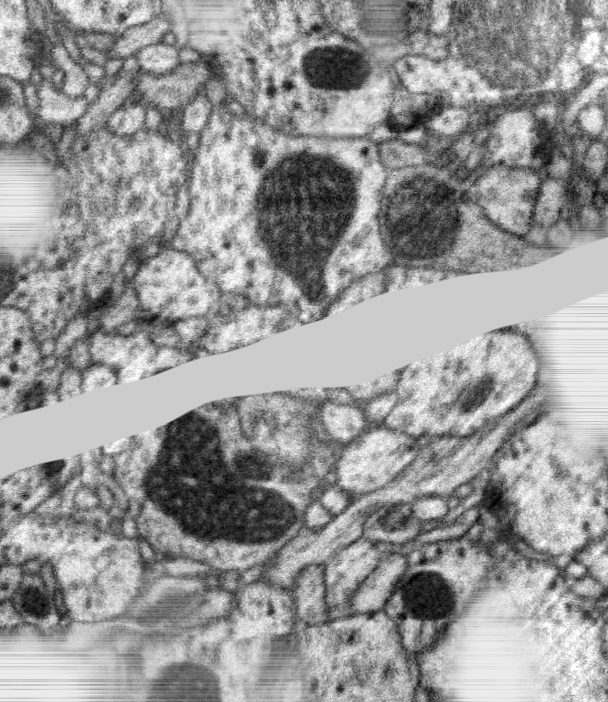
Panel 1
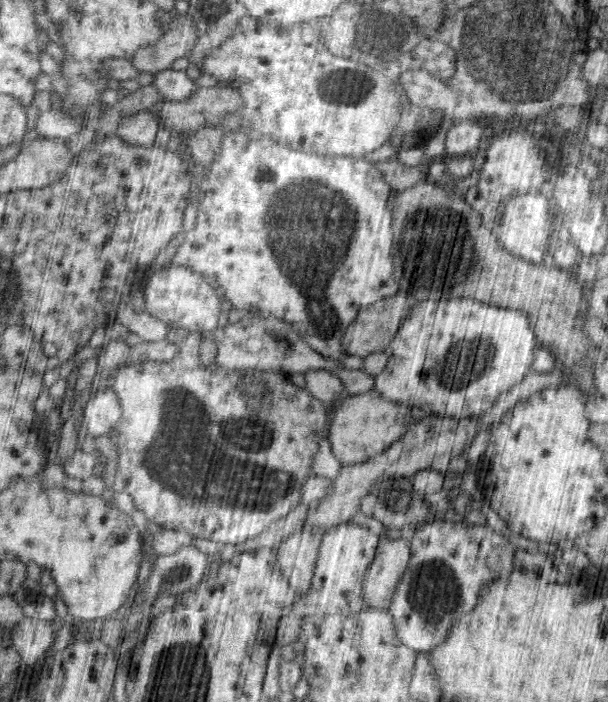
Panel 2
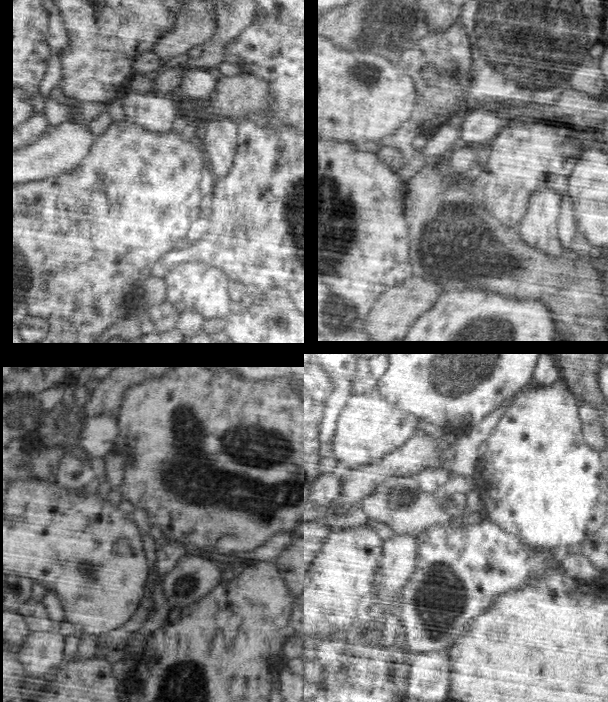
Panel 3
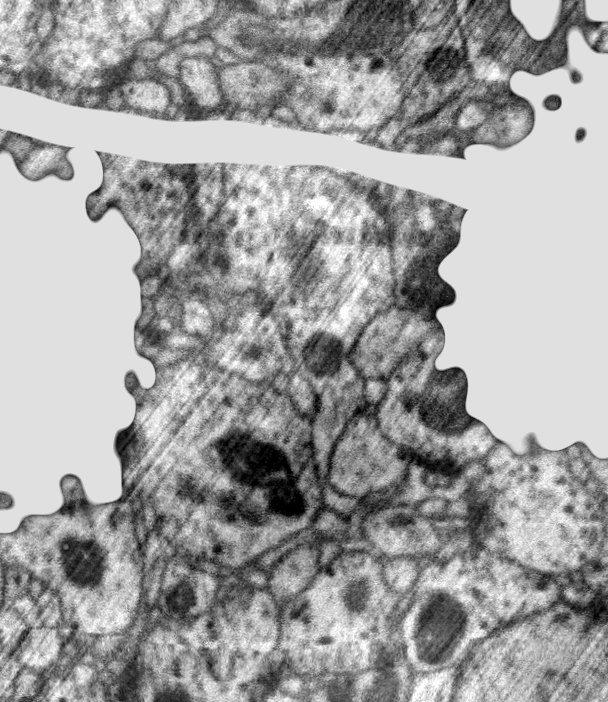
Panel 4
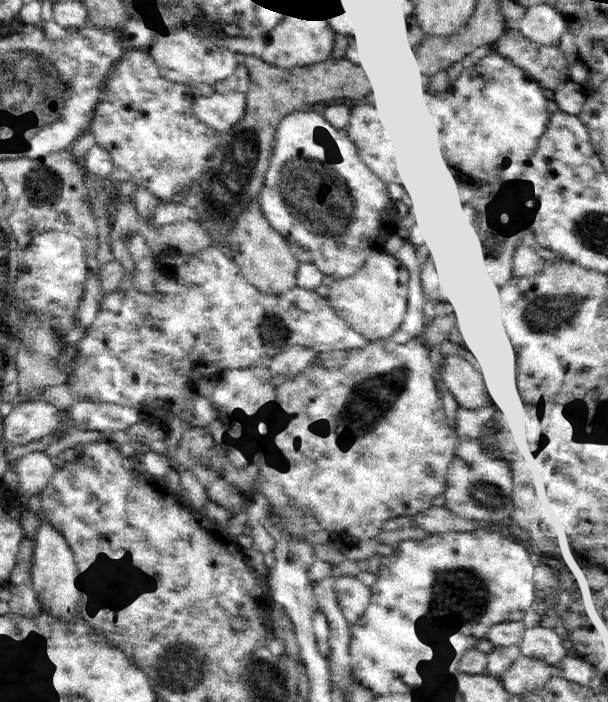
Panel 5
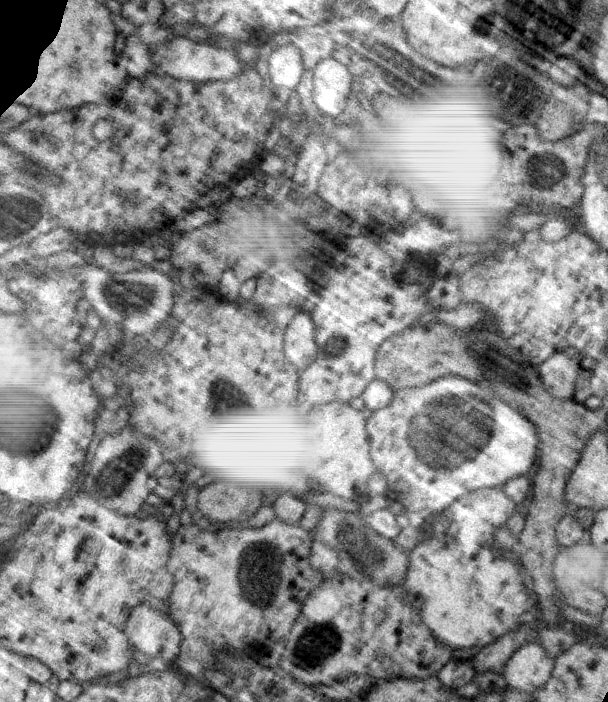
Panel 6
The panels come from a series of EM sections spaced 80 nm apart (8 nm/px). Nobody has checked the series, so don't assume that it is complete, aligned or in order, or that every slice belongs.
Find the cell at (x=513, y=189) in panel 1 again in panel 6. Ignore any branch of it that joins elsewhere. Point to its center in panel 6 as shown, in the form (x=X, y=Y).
(x=560, y=373)

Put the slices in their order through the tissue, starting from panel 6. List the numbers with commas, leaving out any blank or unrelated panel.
6, 5, 4, 3, 2, 1

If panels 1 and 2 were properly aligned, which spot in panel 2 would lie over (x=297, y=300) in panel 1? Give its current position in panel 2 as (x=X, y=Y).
(x=305, y=323)

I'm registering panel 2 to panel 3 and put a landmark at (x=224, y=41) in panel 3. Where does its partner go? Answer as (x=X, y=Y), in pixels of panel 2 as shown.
(x=211, y=50)

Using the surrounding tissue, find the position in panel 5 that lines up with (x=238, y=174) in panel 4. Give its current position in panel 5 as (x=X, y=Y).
(x=87, y=390)

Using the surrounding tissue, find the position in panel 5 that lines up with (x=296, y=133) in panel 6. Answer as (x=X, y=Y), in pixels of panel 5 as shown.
(x=87, y=435)

